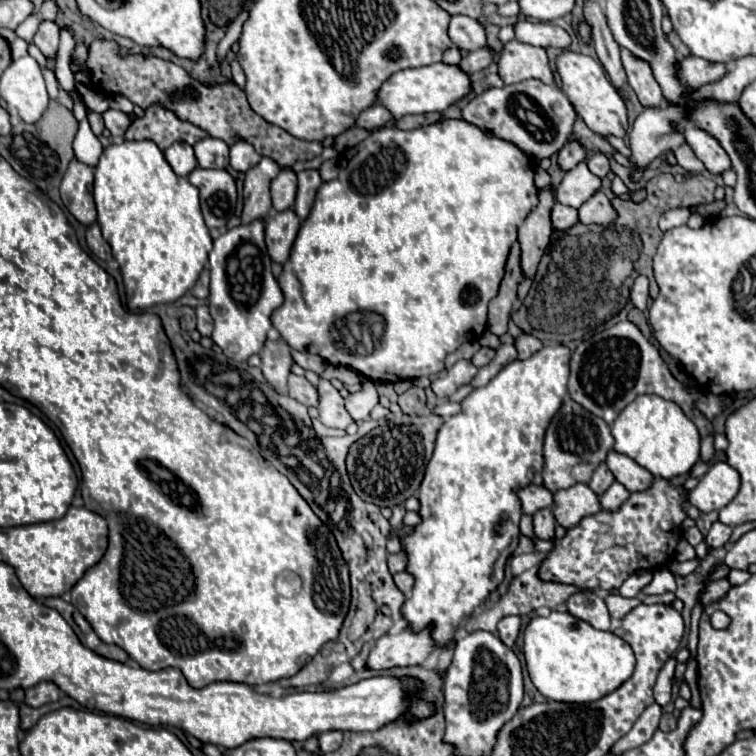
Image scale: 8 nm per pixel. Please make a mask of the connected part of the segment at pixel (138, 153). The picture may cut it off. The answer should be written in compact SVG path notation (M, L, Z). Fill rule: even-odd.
M124 140L122 144L108 146L94 170L92 192L98 208L98 224L120 264L128 308L144 310L148 306L176 302L196 284L208 262L208 252L212 250L212 238L200 212L198 188L194 188L186 178L176 176L162 150L150 140Z

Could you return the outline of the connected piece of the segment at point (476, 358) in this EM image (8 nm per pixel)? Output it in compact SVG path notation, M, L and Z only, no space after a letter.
M482 346L474 356L472 356L472 364L474 366L486 366L490 360L494 358L494 350L492 348L486 348L486 346Z

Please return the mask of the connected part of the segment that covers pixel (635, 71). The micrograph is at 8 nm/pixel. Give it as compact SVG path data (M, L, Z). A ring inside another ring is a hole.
M626 48L620 50L620 58L622 58L622 66L626 70L626 78L628 78L628 86L636 92L640 104L644 108L658 108L664 98L662 98L662 92L660 92L660 86L656 84L652 72L650 72L650 66L632 56Z

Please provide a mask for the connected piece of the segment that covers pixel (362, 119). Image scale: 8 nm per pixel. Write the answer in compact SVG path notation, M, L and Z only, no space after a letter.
M374 104L370 108L366 108L358 118L356 118L356 126L358 128L366 128L366 130L378 130L378 128L384 128L384 126L390 126L392 124L392 114L380 106L380 104Z

